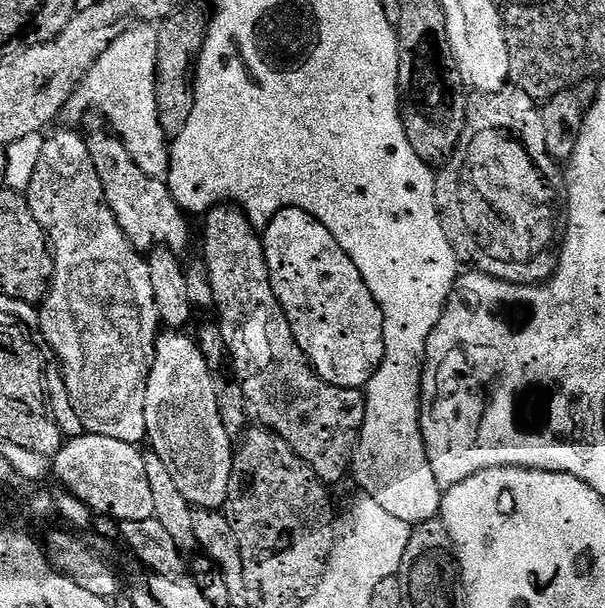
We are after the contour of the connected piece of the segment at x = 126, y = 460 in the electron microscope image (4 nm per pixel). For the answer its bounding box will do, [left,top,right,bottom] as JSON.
[51,433,154,523]

